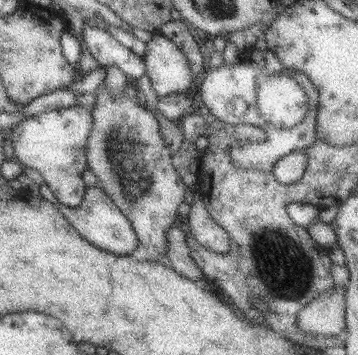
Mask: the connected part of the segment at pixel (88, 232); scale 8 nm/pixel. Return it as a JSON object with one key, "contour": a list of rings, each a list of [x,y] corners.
{"contour":[[[45,183],[39,185],[39,194],[43,199],[53,204],[58,212],[67,218],[67,222],[77,230],[77,234],[87,240],[89,244],[119,256],[129,255],[139,244],[129,220],[121,214],[119,208],[113,204],[109,195],[105,194],[101,188],[86,186],[82,200],[75,208],[61,204]]]}

